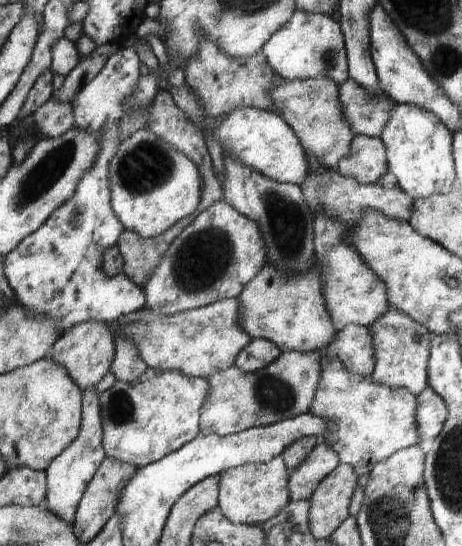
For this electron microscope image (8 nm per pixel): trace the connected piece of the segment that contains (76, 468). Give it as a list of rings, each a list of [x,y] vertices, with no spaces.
[[[96,387],[82,390],[82,424],[78,438],[66,448],[57,458],[53,460],[45,471],[47,508],[67,524],[73,524],[75,510],[79,504],[88,482],[95,476],[99,464],[105,460],[106,454],[102,446],[103,424],[101,424],[101,402]]]

